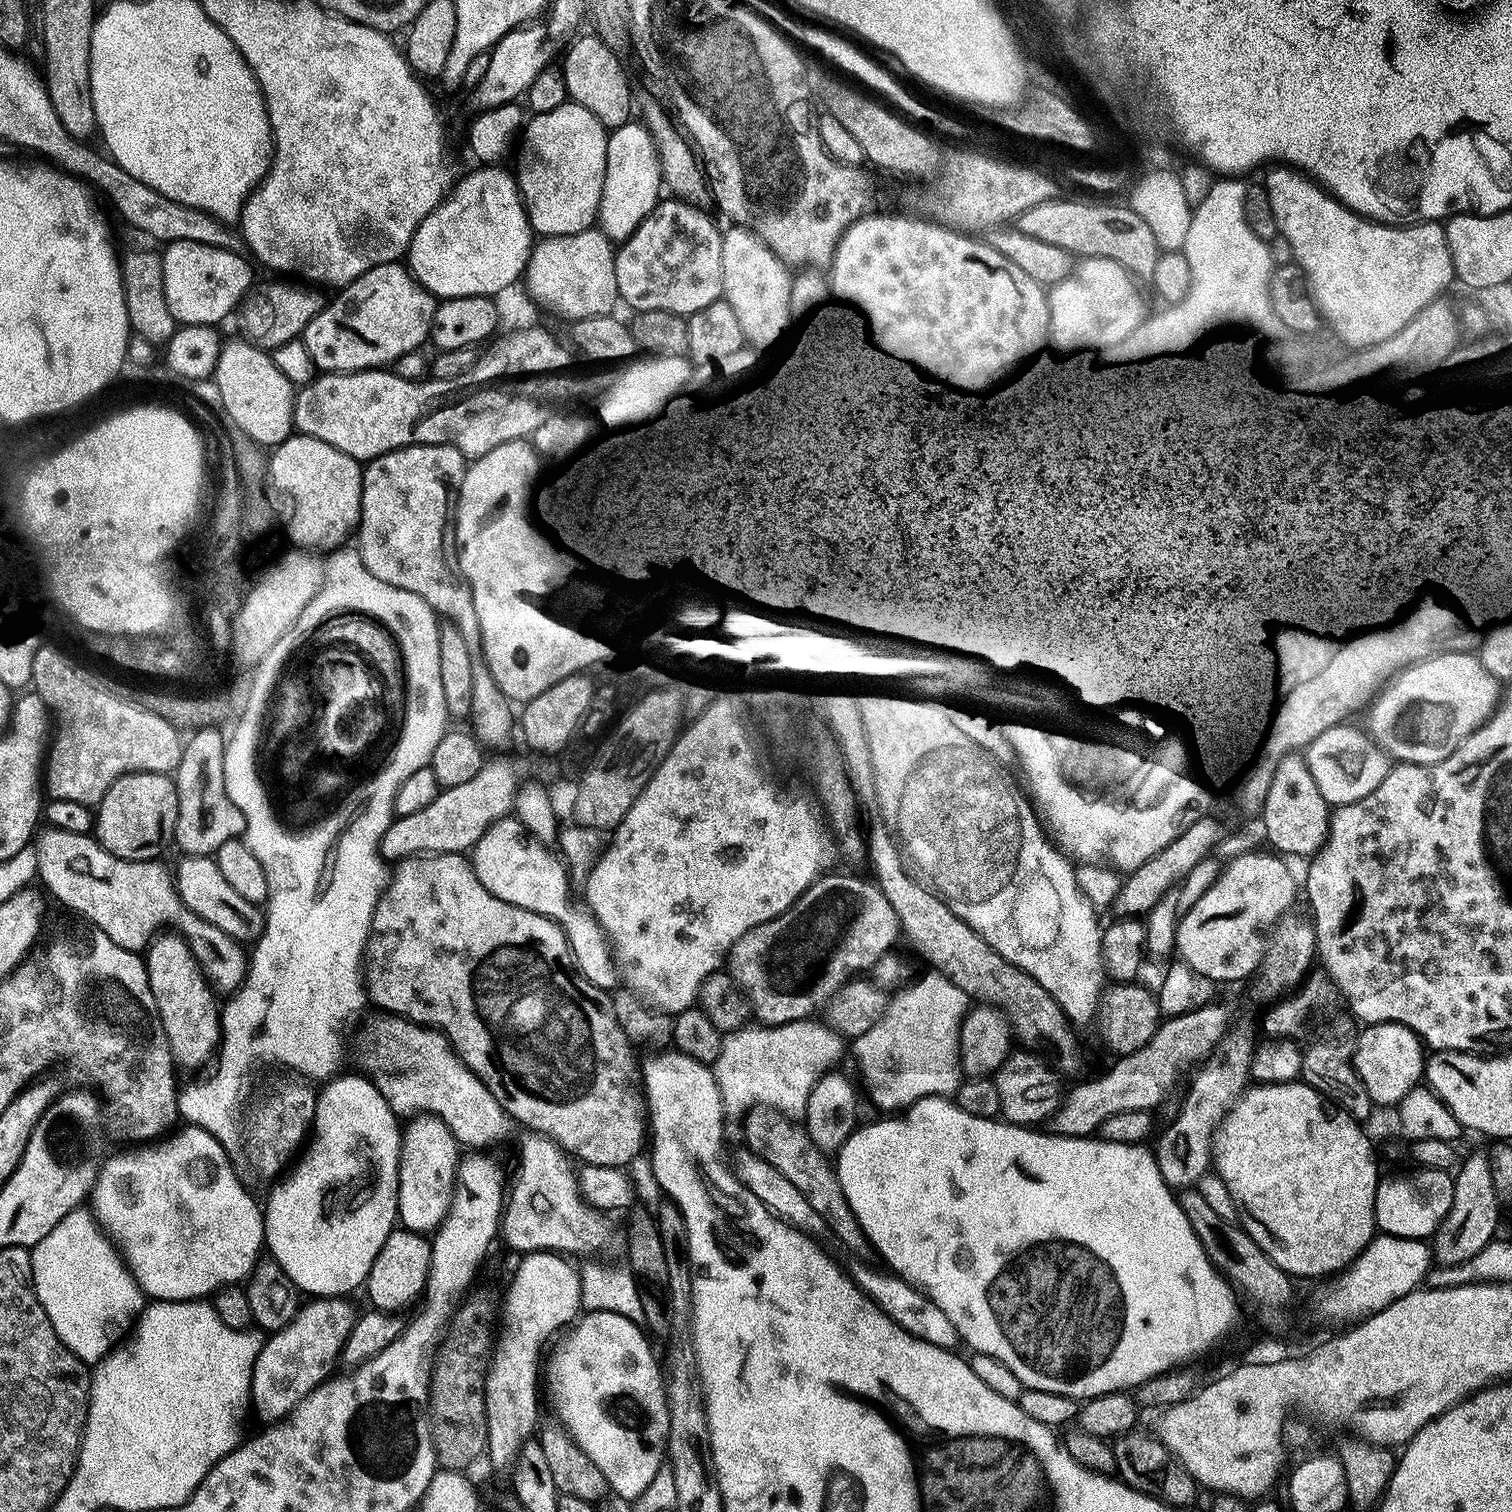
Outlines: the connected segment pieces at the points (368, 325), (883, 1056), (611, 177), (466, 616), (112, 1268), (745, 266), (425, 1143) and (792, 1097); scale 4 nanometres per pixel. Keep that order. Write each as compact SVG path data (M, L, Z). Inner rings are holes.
M400 262L366 270L366 274L333 296L336 297L311 318L302 335L313 364L324 374L392 366L408 352L423 349L438 303L437 297L425 290Z
M935 970L899 989L888 1002L886 1014L866 1032L855 1037L854 1052L871 1100L882 1112L896 1112L928 1096L955 1095L964 1079L960 1065L960 1026L968 1011L968 997Z
M624 123L608 132L606 178L602 186L598 227L613 242L627 240L642 218L656 208L662 196L660 163L656 157L652 135L648 133L643 123L634 123Z
M415 444L409 448L396 448L393 452L387 452L378 458L367 461L362 468L364 477L362 478L362 494L360 495L360 522L358 525L360 545L358 545L358 551L366 570L370 570L370 574L374 574L374 578L382 578L382 582L386 582L390 586L398 586L401 590L410 590L415 599L426 601L437 617L458 626L458 630L462 632L462 638L466 640L469 648L476 650L480 647L478 616L474 610L472 588L468 585L466 564L465 561L464 564L460 561L460 544L456 541L456 527L460 524L460 491L463 490L464 483L468 480L468 464L470 464L469 457L465 456L462 450L449 444Z
M84 1206L66 1214L66 1218L62 1218L62 1222L58 1222L58 1226L54 1226L54 1230L42 1238L42 1242L35 1244L31 1254L32 1285L36 1288L38 1302L46 1310L58 1338L85 1364L99 1364L129 1335L130 1329L146 1307L145 1294L136 1285L123 1256L108 1239L104 1229L96 1223L95 1216Z
M733 224L728 228L721 233L723 299L737 316L745 343L763 352L783 336L792 322L789 310L792 274L787 263L778 259L751 229Z
M427 1114L413 1116L403 1125L400 1137L400 1185L396 1210L399 1223L405 1229L421 1234L431 1234L442 1222L452 1201L452 1188L456 1184L458 1171L456 1151L458 1151L458 1145L454 1134L448 1129L446 1122L442 1122L436 1116Z
M809 1018L771 1026L757 1023L756 1028L745 1026L733 1032L725 1032L722 1050L710 1065L716 1076L725 1113L744 1114L753 1106L763 1106L778 1110L783 1116L803 1117L806 1102L810 1098L810 1090L814 1090L814 1082L818 1082L818 1078L822 1078L833 1066L839 1065L836 1063L844 1056L845 1041L840 1033L829 1028L827 1023L815 1024L816 1022L815 1019Z

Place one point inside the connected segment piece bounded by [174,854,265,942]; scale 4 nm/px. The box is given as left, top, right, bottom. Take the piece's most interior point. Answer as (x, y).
(199, 883)

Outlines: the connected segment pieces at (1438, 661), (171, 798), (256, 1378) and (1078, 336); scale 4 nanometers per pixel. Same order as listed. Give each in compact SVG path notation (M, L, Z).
M1438 652L1424 660L1415 660L1407 668L1389 676L1372 697L1364 716L1363 731L1396 762L1405 764L1436 764L1448 757L1453 747L1480 727L1492 715L1502 696L1502 684L1486 670L1479 655L1472 652Z
M128 772L119 776L100 800L94 812L94 835L100 844L109 852L123 860L157 859L167 844L176 835L176 785L171 775L163 772Z
M312 1298L299 1309L292 1321L279 1332L273 1332L260 1345L260 1353L252 1367L252 1394L250 1408L261 1420L261 1425L271 1426L283 1420L288 1413L297 1408L319 1384L329 1379L332 1367L337 1367L342 1347L342 1328L340 1332L340 1304L336 1298Z
M1085 256L1083 258L1077 259L1075 264L1066 274L1064 278L1058 281L1056 284L1051 285L1047 289L1046 295L1048 297L1048 340L1056 348L1061 348L1062 351L1068 352L1067 354L1080 354L1085 350L1090 350L1086 348L1101 348L1101 350L1107 350L1112 345L1119 343L1124 336L1130 334L1136 326L1138 326L1145 317L1149 315L1150 308L1144 305L1144 296L1140 293L1140 288L1136 285L1137 277L1131 272L1127 272L1122 265L1118 262L1114 262L1114 258L1102 258L1101 256Z

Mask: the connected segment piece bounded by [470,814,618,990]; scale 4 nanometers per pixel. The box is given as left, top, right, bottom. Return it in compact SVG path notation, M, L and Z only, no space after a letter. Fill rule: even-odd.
M509 814L491 824L482 838L478 838L478 842L470 849L470 863L474 874L478 874L478 882L482 882L490 894L502 898L502 902L542 914L558 924L566 934L568 944L572 947L572 957L582 975L594 986L612 990L618 984L618 964L610 941L600 929L596 917L583 903L576 904L575 898L568 893L569 869L565 861L563 864L548 848L551 847L547 843L530 836L515 815Z

